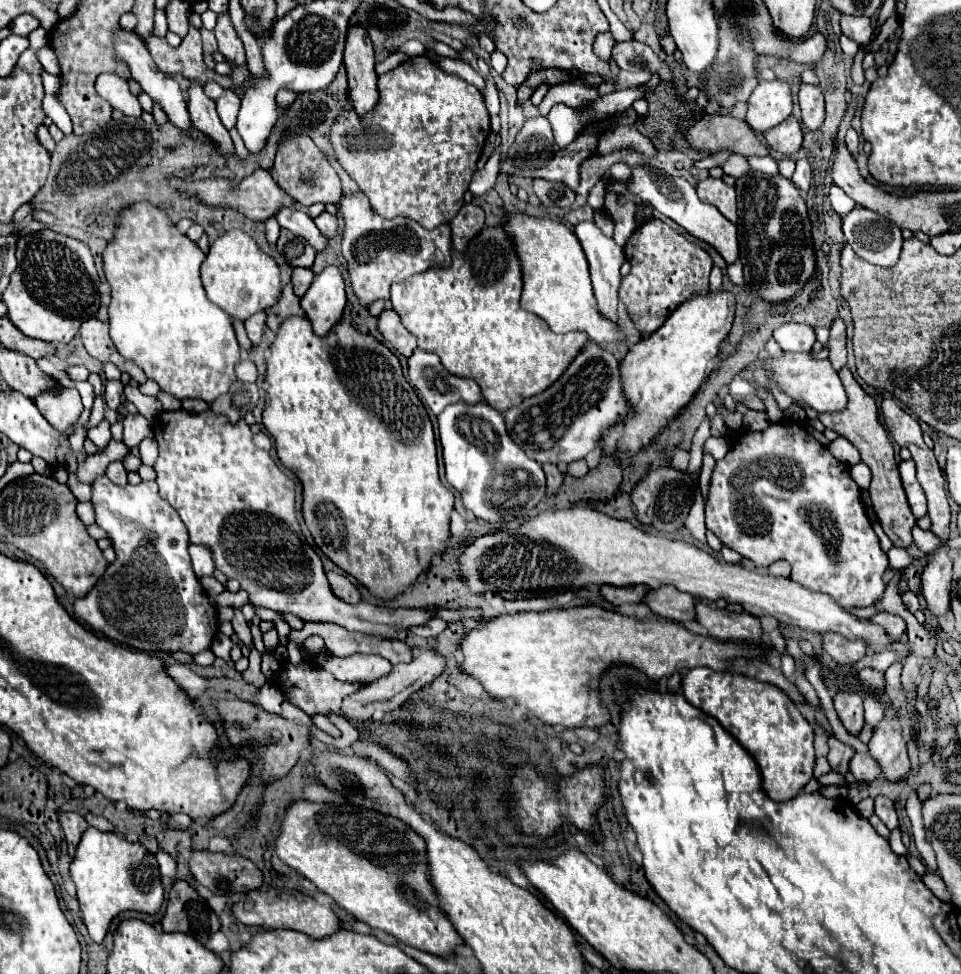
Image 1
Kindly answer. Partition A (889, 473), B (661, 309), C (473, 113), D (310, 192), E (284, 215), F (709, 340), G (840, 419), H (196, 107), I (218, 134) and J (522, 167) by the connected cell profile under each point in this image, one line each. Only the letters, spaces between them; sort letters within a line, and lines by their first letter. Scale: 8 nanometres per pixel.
A G
B
C
D
E
F
H I
J

